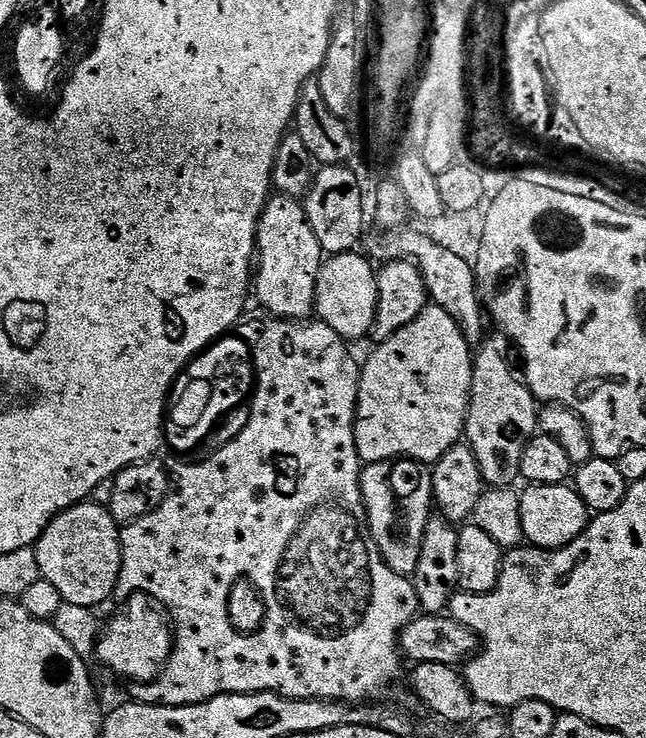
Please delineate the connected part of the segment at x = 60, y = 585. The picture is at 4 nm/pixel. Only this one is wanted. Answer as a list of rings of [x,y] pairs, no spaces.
[[[85,502],[58,513],[53,520],[48,521],[46,530],[34,545],[42,579],[58,589],[58,594],[62,594],[65,604],[99,609],[99,604],[113,599],[120,577],[120,534],[121,529],[116,519],[105,505]]]

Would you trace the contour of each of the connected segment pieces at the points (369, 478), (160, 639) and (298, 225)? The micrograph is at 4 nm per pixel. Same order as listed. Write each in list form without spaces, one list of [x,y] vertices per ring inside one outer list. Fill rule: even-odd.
[[[407,458],[364,464],[360,489],[364,495],[368,528],[382,558],[394,574],[415,576],[418,558],[422,554],[422,534],[426,534],[426,526],[434,515],[431,471],[419,460]]]
[[[147,596],[127,597],[124,609],[103,625],[96,644],[95,659],[100,659],[116,676],[127,682],[147,682],[156,679],[172,653],[173,629],[167,615]]]
[[[276,194],[269,199],[264,207],[264,213],[260,216],[256,246],[258,267],[254,272],[254,296],[255,299],[256,296],[260,299],[263,311],[281,320],[307,321],[316,307],[316,283],[320,265],[324,263],[326,254],[322,246],[318,246],[318,238],[314,238],[314,230],[310,230],[310,222],[304,213],[303,203],[297,197]]]

